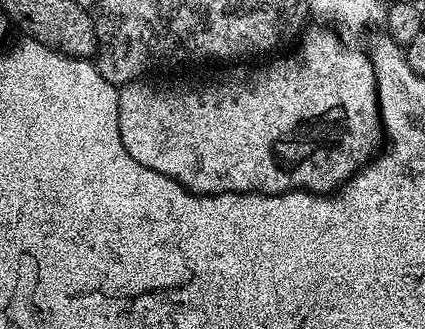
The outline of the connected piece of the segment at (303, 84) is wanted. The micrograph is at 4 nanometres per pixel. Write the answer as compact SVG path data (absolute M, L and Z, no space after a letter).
M312 26L304 31L300 39L301 47L294 54L289 54L286 58L274 57L274 62L269 67L261 66L258 70L249 70L238 78L227 79L226 82L209 82L206 86L195 87L194 90L184 90L181 86L152 86L149 80L138 80L120 87L117 107L119 136L123 140L123 148L127 148L130 156L139 160L143 168L151 168L163 176L175 179L191 194L286 194L289 190L332 194L378 153L383 142L381 110L377 106L377 81L372 57L366 51L364 54L363 51L348 46L333 31Z

